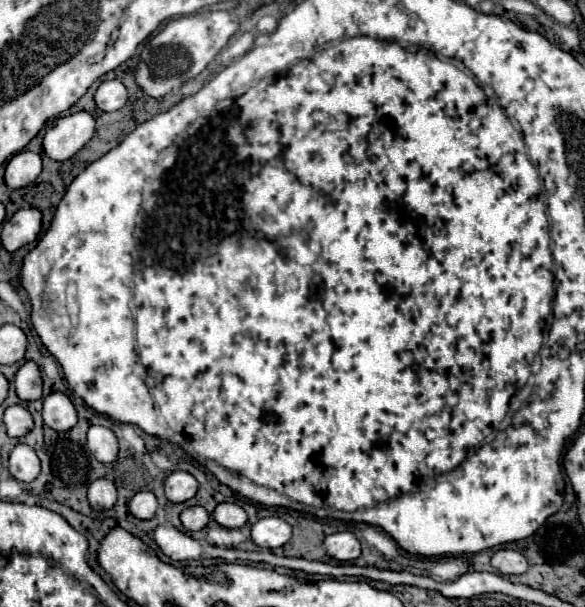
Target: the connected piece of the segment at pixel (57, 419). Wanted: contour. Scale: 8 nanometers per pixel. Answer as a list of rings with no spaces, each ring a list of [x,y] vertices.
[[[53,392],[43,400],[43,422],[57,432],[71,430],[77,424],[77,410],[65,394]]]

